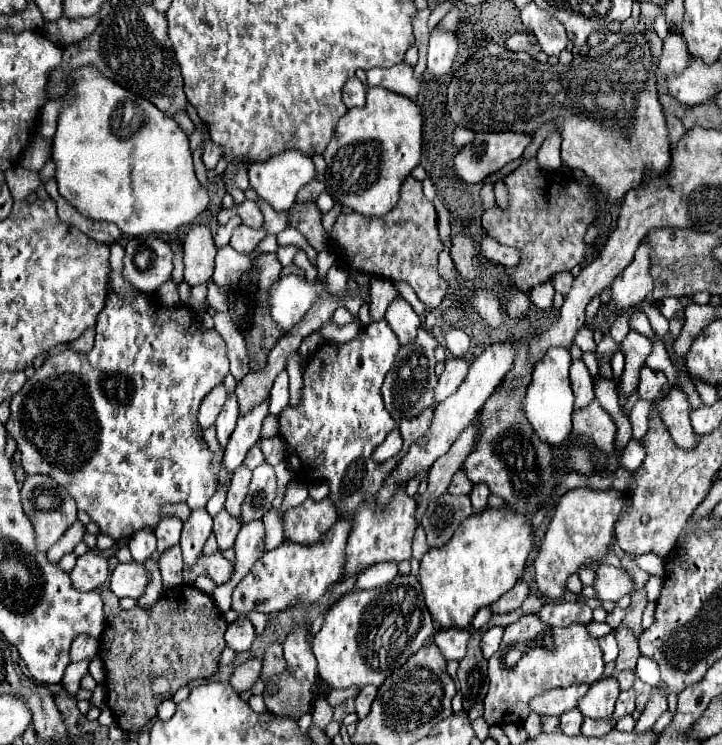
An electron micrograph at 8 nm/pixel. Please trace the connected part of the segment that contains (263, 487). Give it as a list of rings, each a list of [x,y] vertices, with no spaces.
[[[260,464],[252,472],[252,482],[242,504],[242,520],[252,522],[260,520],[270,508],[276,498],[276,474],[270,464]]]

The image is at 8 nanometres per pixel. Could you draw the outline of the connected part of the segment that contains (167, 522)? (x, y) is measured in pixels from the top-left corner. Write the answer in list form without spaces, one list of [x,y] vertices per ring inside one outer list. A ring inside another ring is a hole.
[[[168,516],[168,518],[162,518],[160,524],[154,528],[154,534],[156,534],[156,546],[158,546],[158,552],[162,554],[164,550],[176,546],[180,542],[180,532],[182,532],[182,522],[174,516]]]

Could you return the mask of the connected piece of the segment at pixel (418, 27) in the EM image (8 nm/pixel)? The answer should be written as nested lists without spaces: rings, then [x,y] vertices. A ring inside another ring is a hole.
[[[420,10],[412,22],[414,24],[414,36],[416,36],[416,48],[418,48],[418,62],[414,66],[416,76],[422,76],[422,72],[426,70],[426,50],[428,50],[428,36],[430,36],[428,16],[430,16],[430,10]]]

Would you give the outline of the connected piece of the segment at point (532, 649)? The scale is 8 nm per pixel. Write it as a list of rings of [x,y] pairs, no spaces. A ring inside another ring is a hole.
[[[522,616],[504,628],[500,650],[488,660],[490,688],[484,698],[484,718],[490,726],[504,726],[510,722],[524,722],[530,714],[530,700],[552,688],[572,684],[594,684],[604,672],[602,650],[586,626],[570,624],[566,628],[544,626],[538,616]],[[508,648],[518,648],[522,658],[514,668],[504,664]]]

